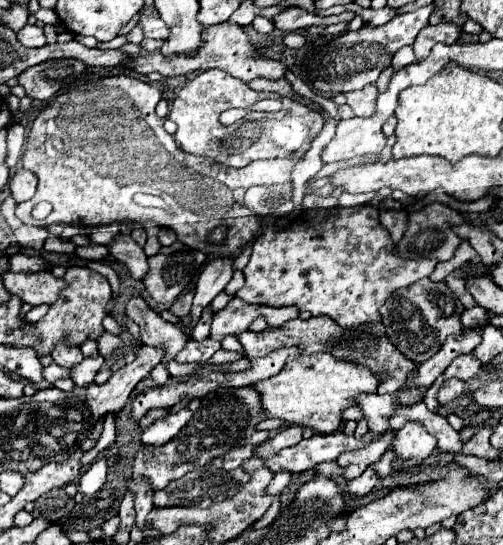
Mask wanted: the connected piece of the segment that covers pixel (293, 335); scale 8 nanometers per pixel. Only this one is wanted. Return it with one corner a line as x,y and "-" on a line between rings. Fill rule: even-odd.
313,316
309,320
297,318
297,320
289,320
281,328
267,328
259,334
247,330
247,332
239,334
239,340
245,348
247,358
267,356
269,352
273,352
277,348
295,346
295,348
301,348
301,354
307,354
307,356
317,354
317,352
329,352
331,356
337,356
337,360
349,360
353,364
361,364
365,368
369,368
371,372
377,372
377,376
381,376
381,388
377,388
377,394
397,392
397,388
401,388
401,384
405,384
405,376
409,376
409,372
413,372
413,368
417,368
417,364
413,364
409,358
405,358
389,342
389,338
385,334
385,326
381,322
363,324
357,328
341,328
327,316

